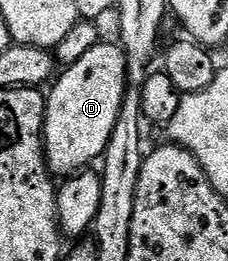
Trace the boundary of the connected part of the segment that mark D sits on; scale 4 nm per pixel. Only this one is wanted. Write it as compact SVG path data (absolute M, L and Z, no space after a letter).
M105 42L87 50L79 62L68 65L52 81L45 101L44 134L45 162L50 173L68 178L88 169L92 160L100 161L104 157L111 130L115 130L123 106L126 87L125 54L116 43Z

